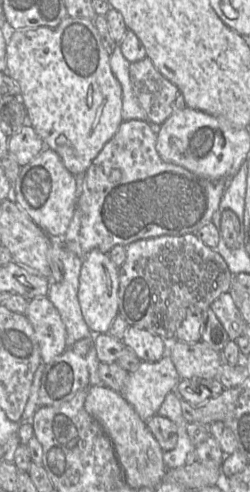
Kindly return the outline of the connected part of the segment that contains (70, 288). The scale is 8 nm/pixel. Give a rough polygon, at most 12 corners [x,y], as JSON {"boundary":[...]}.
{"boundary":[[61,250],[62,278],[47,296],[66,329],[67,348],[94,333],[78,301],[83,264]]}

